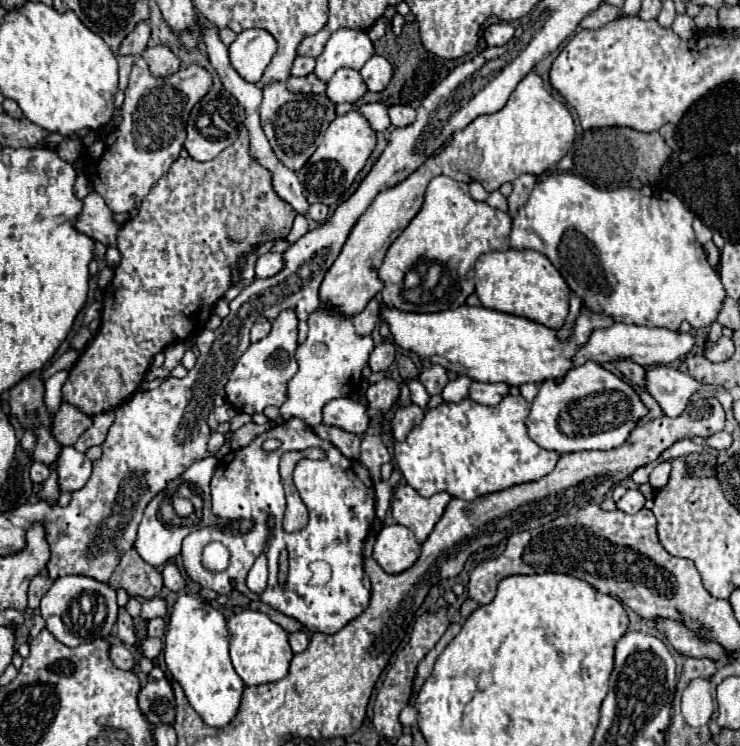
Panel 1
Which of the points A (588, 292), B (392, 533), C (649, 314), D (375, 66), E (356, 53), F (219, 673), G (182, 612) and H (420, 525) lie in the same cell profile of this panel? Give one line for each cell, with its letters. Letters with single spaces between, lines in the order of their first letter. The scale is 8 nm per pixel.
A C
B
D
E
F G
H

